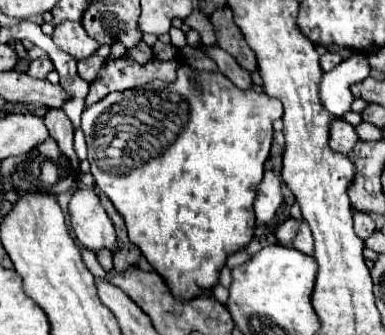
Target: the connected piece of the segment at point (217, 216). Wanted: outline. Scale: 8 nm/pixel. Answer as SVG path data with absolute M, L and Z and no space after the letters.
M187 63L177 69L173 83L151 81L137 89L115 91L85 109L81 129L89 139L87 149L95 183L123 215L129 239L169 281L177 297L195 297L199 289L217 285L227 255L251 241L255 227L253 201L271 149L271 125L282 116L282 103L265 93L239 89L221 71L199 71Z

